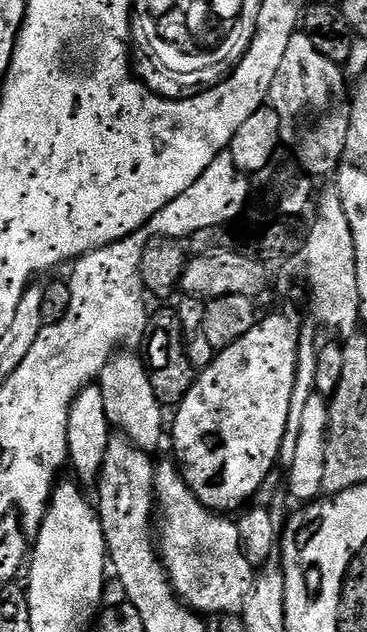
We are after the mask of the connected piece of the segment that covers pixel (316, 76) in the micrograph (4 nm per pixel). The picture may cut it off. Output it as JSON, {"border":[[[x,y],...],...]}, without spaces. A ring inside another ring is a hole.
{"border":[[[297,33],[290,37],[282,65],[274,76],[270,105],[280,114],[280,142],[309,176],[331,176],[340,166],[346,133],[350,129],[351,103],[341,64],[330,61],[314,49],[310,37]]]}

